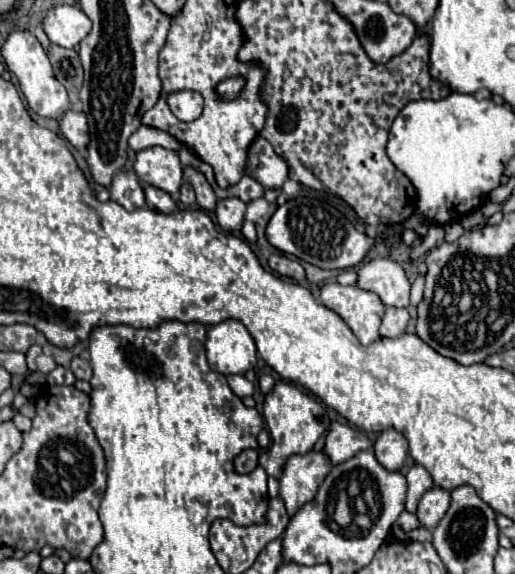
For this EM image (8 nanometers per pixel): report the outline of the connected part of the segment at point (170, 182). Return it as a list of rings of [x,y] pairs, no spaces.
[[[154,147],[136,153],[134,171],[146,185],[154,185],[170,195],[178,195],[182,185],[182,165],[176,151]]]

